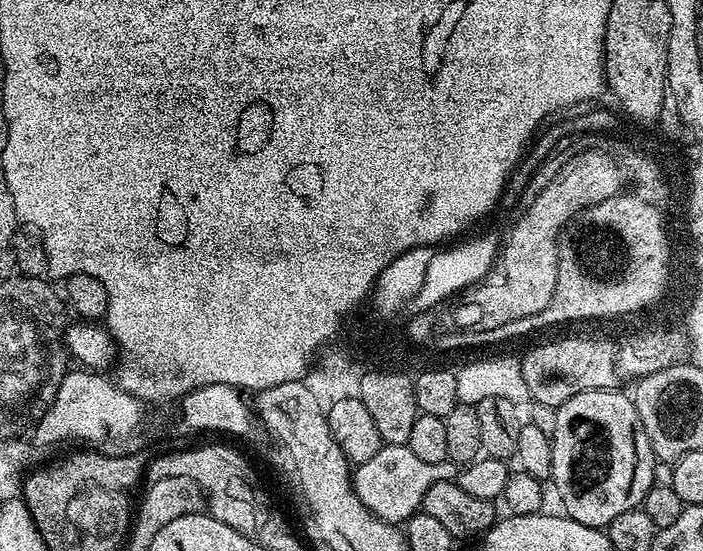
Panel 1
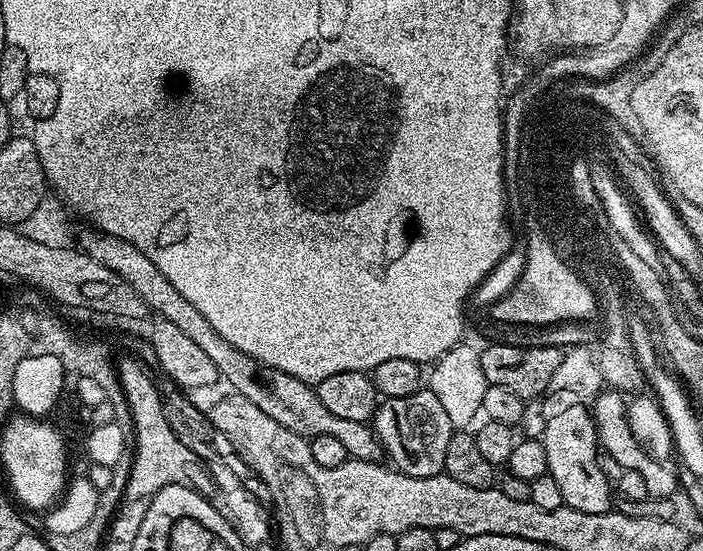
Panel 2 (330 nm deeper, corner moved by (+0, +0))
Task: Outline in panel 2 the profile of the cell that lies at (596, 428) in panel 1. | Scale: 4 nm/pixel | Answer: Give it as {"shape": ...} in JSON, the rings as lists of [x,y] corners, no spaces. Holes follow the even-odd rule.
{"shape":[[[575,404],[550,418],[542,437],[546,446],[548,475],[558,482],[567,507],[582,510],[582,514],[602,514],[613,507],[612,488],[600,465],[602,449],[591,411],[583,404]]]}

